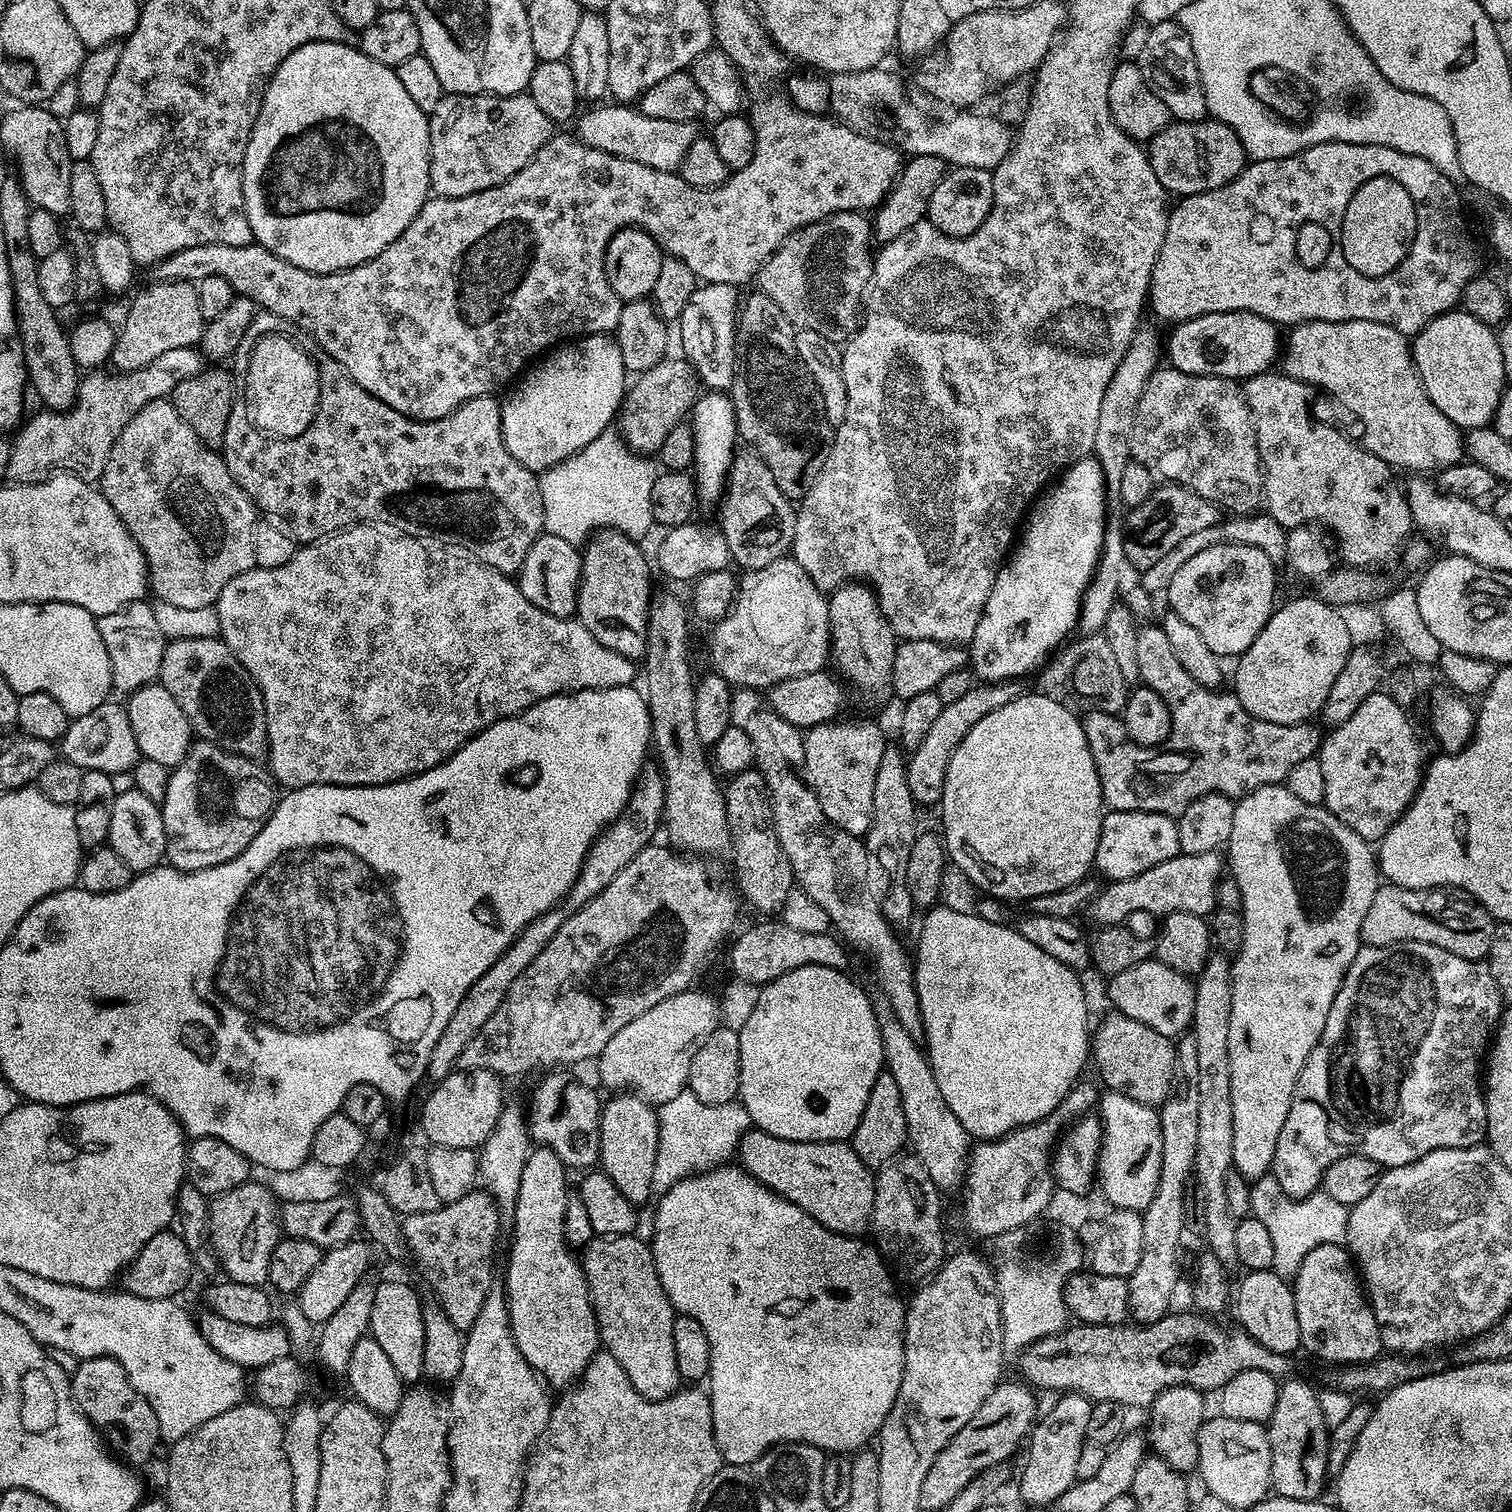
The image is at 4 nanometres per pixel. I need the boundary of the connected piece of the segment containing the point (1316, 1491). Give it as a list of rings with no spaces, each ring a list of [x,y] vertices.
[[[1288,1378],[1280,1384],[1278,1402],[1272,1415],[1267,1421],[1268,1441],[1272,1451],[1272,1486],[1271,1491],[1277,1496],[1286,1498],[1315,1500],[1323,1497],[1324,1483],[1330,1480],[1328,1474],[1328,1433],[1330,1431],[1326,1418],[1322,1414],[1320,1392],[1312,1389],[1304,1380]]]

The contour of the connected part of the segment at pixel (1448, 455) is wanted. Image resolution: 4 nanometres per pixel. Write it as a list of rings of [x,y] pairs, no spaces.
[[[1310,320],[1303,324],[1295,325],[1289,332],[1292,333],[1286,336],[1286,343],[1282,348],[1282,364],[1284,360],[1282,371],[1284,375],[1295,380],[1301,380],[1303,384],[1309,386],[1317,384],[1322,391],[1329,392],[1346,411],[1353,412],[1360,419],[1361,426],[1364,427],[1363,447],[1367,448],[1369,452],[1374,453],[1377,458],[1384,460],[1396,470],[1399,470],[1399,468],[1409,468],[1409,473],[1412,474],[1436,474],[1441,469],[1453,467],[1465,459],[1465,433],[1454,422],[1450,422],[1450,418],[1446,418],[1446,414],[1442,414],[1442,410],[1438,410],[1438,406],[1434,406],[1434,402],[1430,402],[1430,398],[1420,381],[1420,375],[1416,373],[1416,364],[1412,361],[1412,345],[1409,337],[1403,336],[1398,330],[1394,330],[1394,326],[1386,326],[1378,322],[1366,322],[1365,320],[1347,320],[1346,322]]]

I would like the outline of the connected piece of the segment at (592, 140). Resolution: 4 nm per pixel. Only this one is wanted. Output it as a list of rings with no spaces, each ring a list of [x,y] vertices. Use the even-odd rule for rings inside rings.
[[[619,102],[607,103],[589,107],[592,109],[584,117],[579,117],[578,135],[582,143],[630,162],[642,162],[642,166],[650,166],[659,172],[676,172],[679,169],[682,158],[686,158],[686,150],[690,150],[698,135],[693,121],[666,122],[666,118],[646,118],[646,114],[635,107]]]

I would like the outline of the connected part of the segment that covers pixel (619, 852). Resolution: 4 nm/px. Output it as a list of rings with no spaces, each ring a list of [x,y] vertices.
[[[656,766],[645,767],[639,780],[636,781],[624,812],[601,832],[600,837],[593,842],[591,850],[586,854],[574,886],[562,901],[562,908],[565,908],[563,911],[568,914],[577,912],[582,906],[586,906],[586,902],[602,894],[602,890],[606,890],[606,886],[610,886],[610,882],[618,878],[618,870],[622,870],[622,866],[626,866],[626,862],[630,862],[634,854],[638,854],[657,839],[656,831],[661,831],[663,814],[664,777],[661,769]]]

